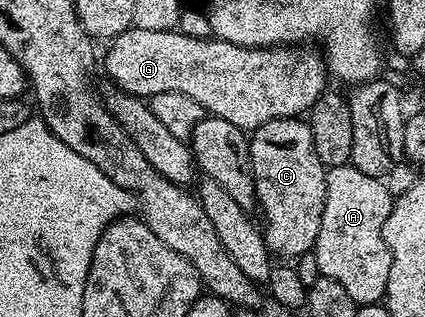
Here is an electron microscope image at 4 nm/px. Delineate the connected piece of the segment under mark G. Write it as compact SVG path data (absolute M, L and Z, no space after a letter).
M137 27L128 28L122 34L117 35L113 41L109 44L109 51L106 55L104 65L107 73L110 75L111 82L115 83L115 86L121 90L130 92L132 95L137 95L143 99L149 99L158 93L183 93L188 97L191 97L198 104L202 105L207 114L216 115L222 120L230 122L232 125L236 125L242 128L246 133L250 133L257 128L265 124L266 121L272 121L276 119L297 118L307 114L307 111L313 107L314 101L322 94L324 90L327 90L328 83L326 83L326 77L328 78L327 64L323 60L323 56L316 50L310 51L307 47L289 47L281 45L278 47L244 47L240 45L234 45L233 43L226 42L224 39L217 39L215 37L209 37L207 39L196 39L189 35L184 35L179 31L164 31L164 30L148 30L138 29Z

